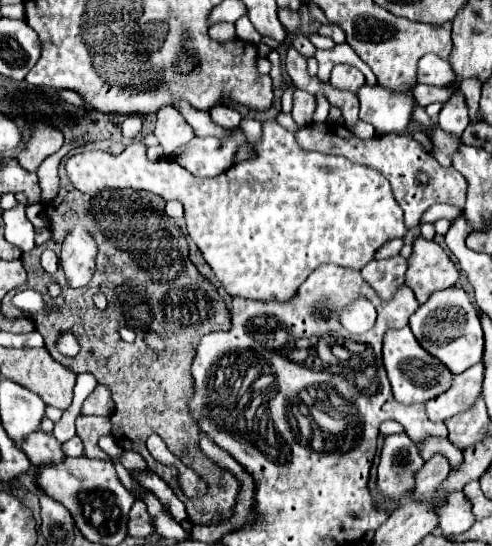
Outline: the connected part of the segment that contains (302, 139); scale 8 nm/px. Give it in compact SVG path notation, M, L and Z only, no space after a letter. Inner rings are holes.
M325 122L309 124L301 128L297 132L297 144L305 152L323 152L333 156L343 156L353 164L379 170L391 182L393 196L405 212L405 226L411 226L411 228L419 226L423 212L437 202L447 202L457 208L465 206L465 192L467 192L465 178L453 168L441 168L437 160L425 154L423 148L409 134L381 134L369 140L361 140L349 128ZM417 172L425 172L429 176L429 182L421 184L417 180Z

